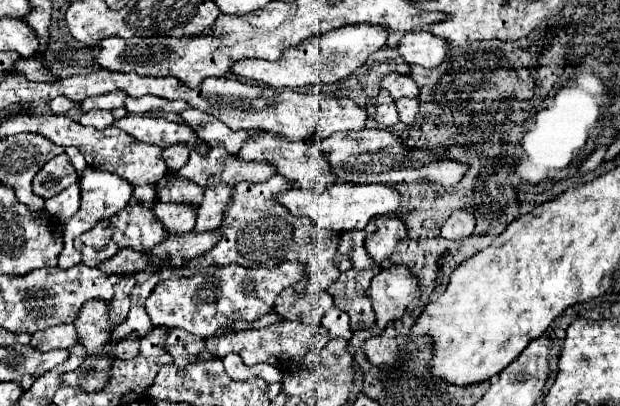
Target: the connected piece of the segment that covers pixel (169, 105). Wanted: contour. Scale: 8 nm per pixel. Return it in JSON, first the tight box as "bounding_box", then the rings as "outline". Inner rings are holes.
{"bounding_box":[127,96,189,114],"outline":[[[141,96],[141,98],[127,98],[127,110],[135,114],[181,114],[187,110],[189,104],[177,100],[163,100],[155,96]]]}

